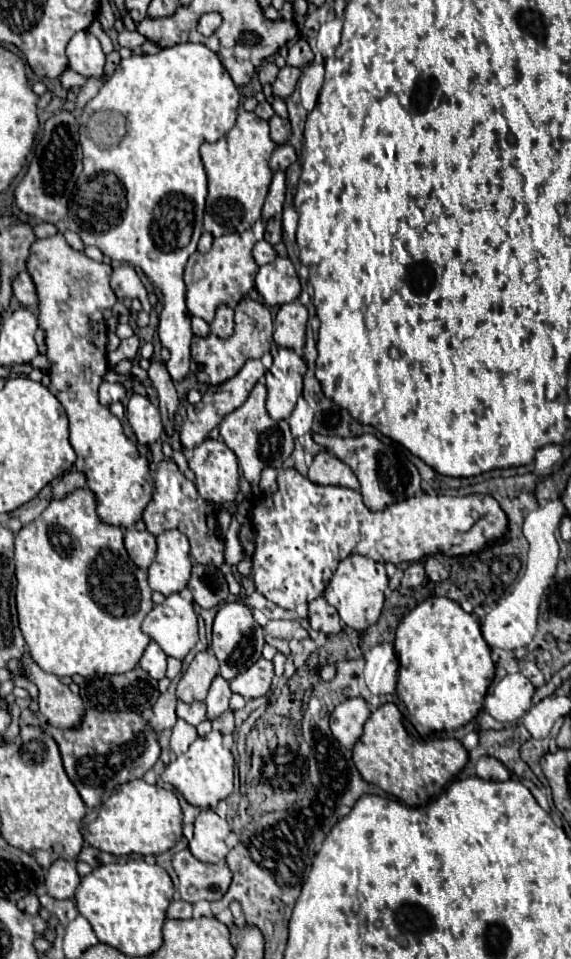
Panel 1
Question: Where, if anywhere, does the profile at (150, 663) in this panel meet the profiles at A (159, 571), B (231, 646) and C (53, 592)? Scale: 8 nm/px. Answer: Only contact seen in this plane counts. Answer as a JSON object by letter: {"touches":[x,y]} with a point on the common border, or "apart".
{"A":"apart","B":"apart","C":{"touches":[143,652]}}

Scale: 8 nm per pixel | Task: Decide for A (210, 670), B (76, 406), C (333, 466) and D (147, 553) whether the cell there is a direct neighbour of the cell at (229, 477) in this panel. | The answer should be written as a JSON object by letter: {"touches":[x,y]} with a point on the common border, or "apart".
{"A":"apart","B":"apart","C":"apart","D":"apart"}

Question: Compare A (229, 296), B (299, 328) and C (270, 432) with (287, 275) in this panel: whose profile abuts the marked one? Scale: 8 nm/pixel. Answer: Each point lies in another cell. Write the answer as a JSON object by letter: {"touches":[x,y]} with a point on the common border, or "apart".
{"A":{"touches":[255,277]},"B":{"touches":[289,302]},"C":"apart"}

